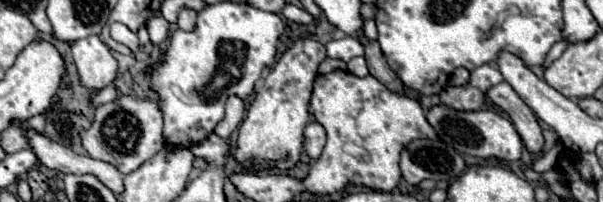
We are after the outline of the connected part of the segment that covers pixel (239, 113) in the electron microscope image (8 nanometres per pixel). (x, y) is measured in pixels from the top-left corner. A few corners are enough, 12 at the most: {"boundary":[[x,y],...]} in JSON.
{"boundary":[[230,95],[226,115],[214,133],[228,139],[244,119],[246,107]]}

